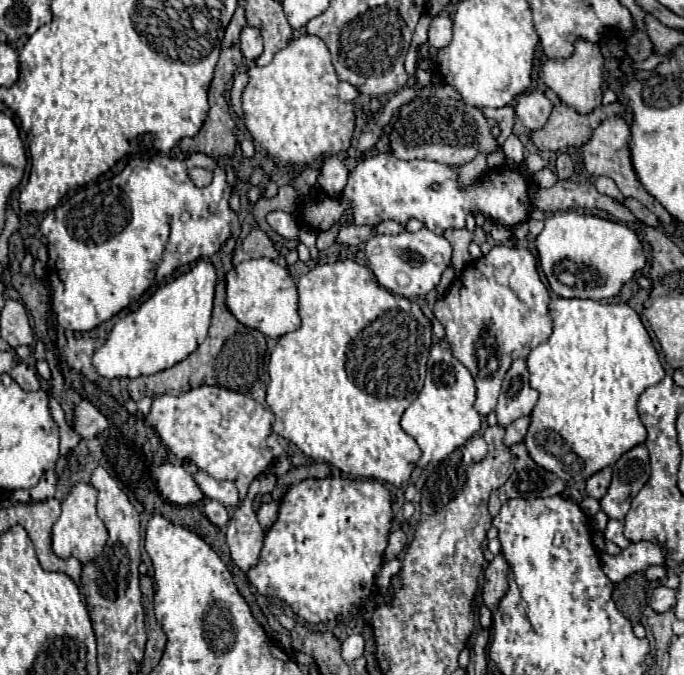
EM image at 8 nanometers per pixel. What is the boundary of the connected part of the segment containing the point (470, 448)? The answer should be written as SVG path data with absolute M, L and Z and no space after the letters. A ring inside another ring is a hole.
M480 434L472 436L466 444L464 444L464 464L474 464L474 462L480 462L484 456L486 456L486 442Z

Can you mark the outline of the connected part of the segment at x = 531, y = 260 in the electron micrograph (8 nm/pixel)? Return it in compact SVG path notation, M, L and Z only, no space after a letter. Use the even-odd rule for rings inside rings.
M494 246L486 256L470 262L450 284L448 294L444 294L434 304L434 318L444 326L446 340L450 342L454 350L454 358L458 358L474 376L476 382L476 404L474 408L486 416L496 408L500 386L504 380L504 374L508 372L512 360L526 358L532 348L546 342L552 334L552 320L548 316L548 303L550 291L542 284L538 274L538 264L534 254L528 248L514 248L514 246ZM484 330L490 330L494 334L494 346L492 346L492 358L484 362L484 366L478 366L476 348L478 340Z

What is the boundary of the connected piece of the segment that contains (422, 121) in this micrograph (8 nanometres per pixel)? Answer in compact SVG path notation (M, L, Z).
M420 96L402 106L400 116L390 132L390 148L392 154L400 160L434 160L448 166L464 166L476 158L476 154L492 154L500 150L496 136L490 134L488 120L484 114L454 98L436 98L436 96Z

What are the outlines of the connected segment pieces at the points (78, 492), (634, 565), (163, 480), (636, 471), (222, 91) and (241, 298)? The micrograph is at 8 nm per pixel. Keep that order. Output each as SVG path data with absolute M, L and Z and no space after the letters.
M76 484L68 498L62 502L62 514L52 530L52 550L60 558L78 558L82 564L92 562L104 550L108 540L108 530L104 522L96 514L96 490L90 484Z
M632 542L618 556L602 556L602 570L612 582L620 582L628 574L642 572L652 564L664 564L664 554L654 542Z
M162 464L154 470L154 476L162 496L176 506L196 504L204 498L200 486L194 482L194 476L180 464Z
M644 444L634 446L632 450L620 456L620 460L612 466L612 470L614 478L606 496L600 500L600 508L608 514L608 518L624 520L632 496L636 496L650 478L648 448Z
M232 46L232 48L224 48L220 52L220 60L218 60L218 66L216 66L216 72L214 72L214 80L210 84L210 92L208 92L208 98L210 98L210 112L208 112L208 118L200 130L200 134L194 138L196 142L196 150L186 150L186 152L202 152L206 156L212 156L212 158L226 158L226 156L232 156L234 154L234 148L236 148L236 136L234 136L234 120L230 116L230 108L228 108L228 90L230 90L230 84L232 84L232 76L238 68L238 62L242 62L242 52Z
M268 258L240 262L230 272L226 272L226 290L226 306L244 326L260 330L268 338L280 338L282 334L298 330L298 292L282 264Z

